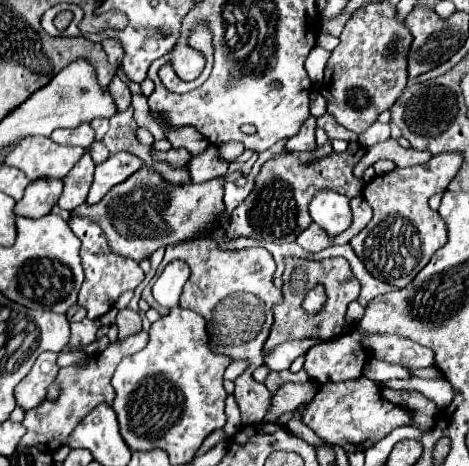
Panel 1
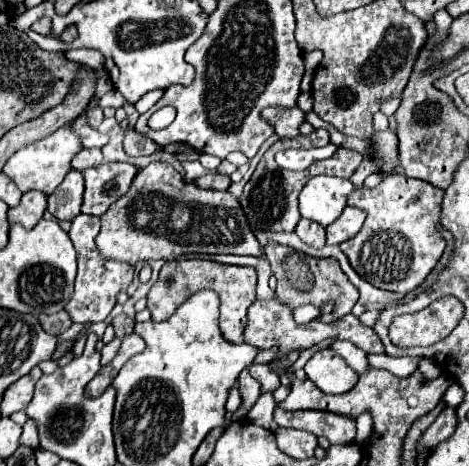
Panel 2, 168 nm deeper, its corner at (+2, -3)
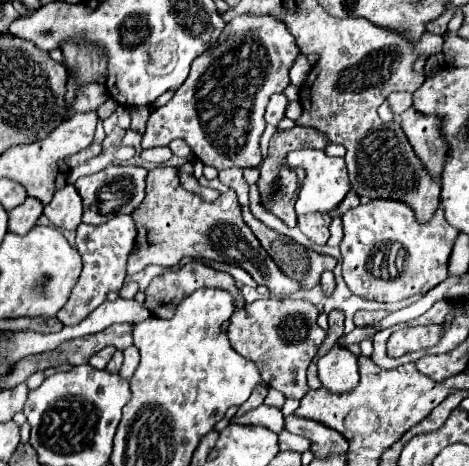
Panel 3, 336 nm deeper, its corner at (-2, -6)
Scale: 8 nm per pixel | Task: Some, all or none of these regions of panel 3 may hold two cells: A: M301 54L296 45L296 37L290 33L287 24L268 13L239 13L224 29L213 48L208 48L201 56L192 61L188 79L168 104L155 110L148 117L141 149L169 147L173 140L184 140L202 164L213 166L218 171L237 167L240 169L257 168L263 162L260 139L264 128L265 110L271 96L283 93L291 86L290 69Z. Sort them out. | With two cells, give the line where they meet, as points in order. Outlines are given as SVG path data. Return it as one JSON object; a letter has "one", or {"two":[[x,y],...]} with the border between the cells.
{"A":"one"}

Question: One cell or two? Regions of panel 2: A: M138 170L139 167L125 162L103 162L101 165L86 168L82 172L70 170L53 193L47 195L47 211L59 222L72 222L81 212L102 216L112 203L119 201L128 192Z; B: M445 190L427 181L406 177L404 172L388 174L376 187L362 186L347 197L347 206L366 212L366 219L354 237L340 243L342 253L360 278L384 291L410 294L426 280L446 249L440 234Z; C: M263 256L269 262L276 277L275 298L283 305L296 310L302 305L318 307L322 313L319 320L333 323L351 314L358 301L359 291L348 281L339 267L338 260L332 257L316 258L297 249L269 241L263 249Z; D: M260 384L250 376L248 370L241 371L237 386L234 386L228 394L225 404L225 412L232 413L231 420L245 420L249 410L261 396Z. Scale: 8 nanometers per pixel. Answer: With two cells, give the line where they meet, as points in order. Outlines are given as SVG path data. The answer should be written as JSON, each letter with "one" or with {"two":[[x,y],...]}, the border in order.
{"A":{"two":[[82,172],[84,187],[80,206],[81,211]]},"B":"one","C":"one","D":{"two":[[238,385],[240,403],[233,413]]}}

